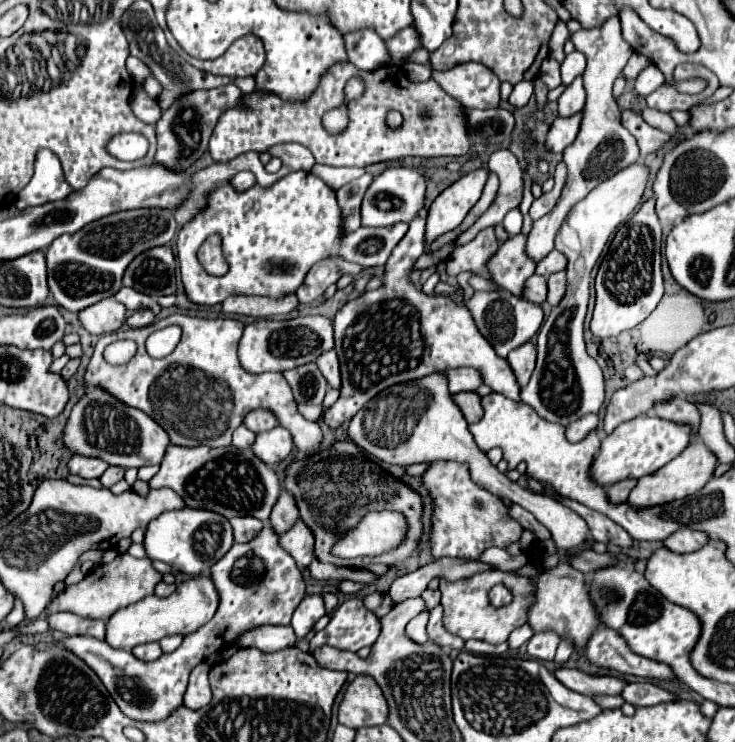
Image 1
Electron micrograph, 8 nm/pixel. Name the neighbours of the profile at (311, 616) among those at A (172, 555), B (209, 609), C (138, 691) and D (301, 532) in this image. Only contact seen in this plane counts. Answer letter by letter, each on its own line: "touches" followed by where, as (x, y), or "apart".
A: apart
B: apart
C: touches (296, 609)
D: apart

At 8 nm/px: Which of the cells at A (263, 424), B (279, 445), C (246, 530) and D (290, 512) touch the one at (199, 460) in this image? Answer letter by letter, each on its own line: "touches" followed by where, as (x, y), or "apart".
A: apart
B: touches (261, 459)
C: touches (247, 515)
D: touches (274, 503)

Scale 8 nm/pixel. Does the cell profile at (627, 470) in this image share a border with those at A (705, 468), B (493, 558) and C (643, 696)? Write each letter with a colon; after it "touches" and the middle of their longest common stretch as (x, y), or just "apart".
A: touches (664, 465)
B: apart
C: apart

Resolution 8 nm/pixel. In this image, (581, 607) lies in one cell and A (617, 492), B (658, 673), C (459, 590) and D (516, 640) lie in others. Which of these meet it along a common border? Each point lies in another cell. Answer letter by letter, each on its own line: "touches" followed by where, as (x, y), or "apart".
A: apart
B: touches (591, 637)
C: touches (534, 600)
D: touches (530, 627)

